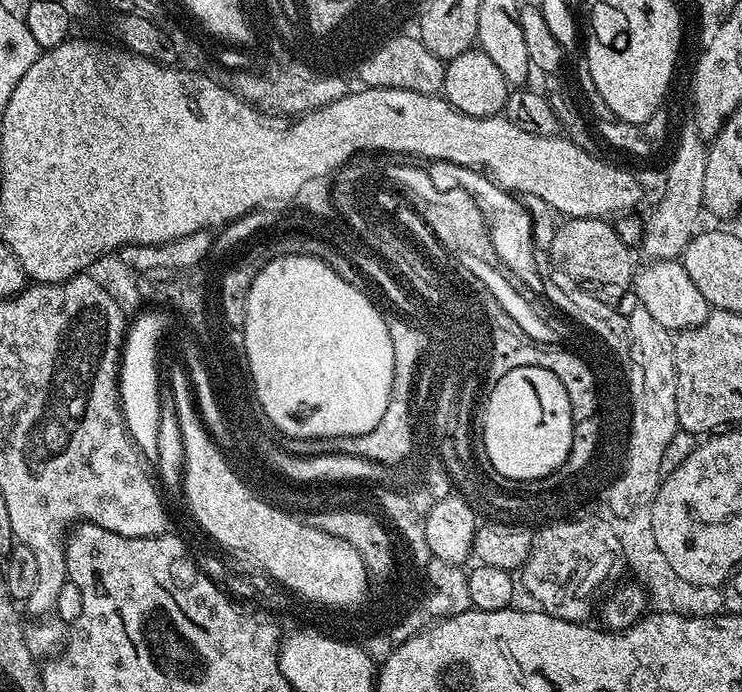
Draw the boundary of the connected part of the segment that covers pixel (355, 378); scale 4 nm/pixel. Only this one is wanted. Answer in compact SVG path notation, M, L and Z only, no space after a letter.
M302 255L280 256L270 261L249 285L247 301L244 305L244 341L246 342L246 354L250 358L250 374L256 387L260 408L281 436L291 436L293 440L353 436L354 434L366 434L368 431L374 430L374 426L378 426L378 422L382 421L382 414L385 413L386 404L390 401L394 351L384 321L385 313L383 311L379 312L372 305L371 298L360 291L364 290L361 290L350 281L342 279L326 261L313 256Z

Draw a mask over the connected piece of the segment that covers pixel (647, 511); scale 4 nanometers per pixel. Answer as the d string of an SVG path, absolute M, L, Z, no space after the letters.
M650 506L638 507L633 513L623 517L617 525L616 533L618 534L620 543L622 543L625 565L629 568L630 572L634 572L635 576L633 577L645 590L645 593L640 595L634 604L635 611L641 614L645 613L647 611L646 605L649 604L651 611L677 613L680 616L687 617L708 617L721 615L723 613L725 609L724 593L720 588L694 586L693 583L686 582L684 578L679 577L678 574L675 574L674 570L671 570L669 562L663 557L662 550L658 547L658 542L655 541L653 514Z

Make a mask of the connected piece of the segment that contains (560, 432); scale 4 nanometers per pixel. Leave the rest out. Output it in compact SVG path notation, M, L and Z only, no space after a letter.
M522 366L518 370L505 372L491 385L492 393L484 404L484 440L486 451L494 464L494 472L506 478L516 480L533 480L550 474L566 458L572 449L572 415L570 398L562 390L562 382L538 366Z

